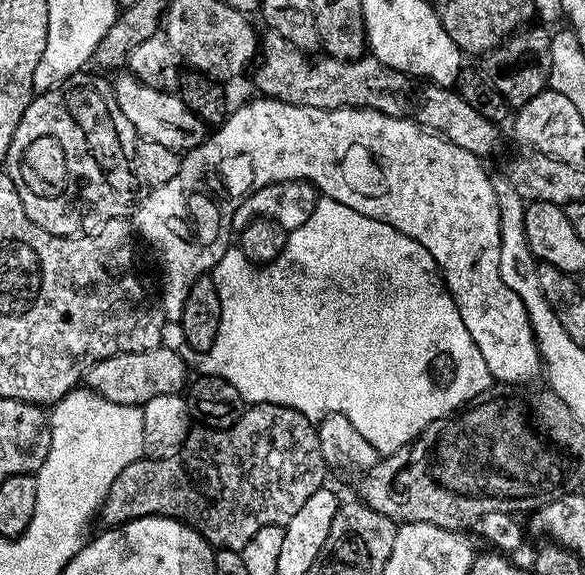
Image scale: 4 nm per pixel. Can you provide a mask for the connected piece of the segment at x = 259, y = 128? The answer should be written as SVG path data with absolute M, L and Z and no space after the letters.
M254 96L251 102L244 103L239 110L231 109L227 113L225 122L221 123L215 130L218 131L215 134L213 131L195 150L189 151L183 157L180 164L180 172L176 172L176 176L172 176L172 180L168 180L168 184L160 184L153 187L147 193L150 195L147 198L145 195L137 203L132 215L133 225L136 227L141 241L143 238L148 245L154 246L156 253L162 254L162 274L166 277L166 283L162 286L160 309L167 319L181 319L182 309L188 300L190 285L198 278L203 277L204 272L213 271L214 265L220 260L220 256L224 256L224 252L228 249L226 233L232 230L230 217L233 215L235 208L242 203L243 198L253 192L253 190L259 190L273 182L300 180L301 182L312 183L321 197L331 198L340 204L348 204L348 208L356 208L356 212L360 212L364 216L372 216L372 220L380 220L384 224L392 224L392 228L404 232L404 236L412 236L412 240L424 244L424 248L428 248L428 252L432 252L432 260L436 260L438 273L441 274L442 281L445 282L446 289L450 291L452 300L460 312L460 320L464 320L464 328L468 328L476 348L480 348L480 356L484 356L484 364L488 366L488 372L495 383L526 384L531 381L529 378L534 378L537 374L540 374L538 341L534 339L534 329L528 320L528 312L524 308L524 300L520 300L520 296L516 296L516 292L512 292L512 288L508 288L508 284L504 284L504 280L500 280L500 204L496 202L494 178L492 174L489 174L482 167L485 166L483 159L477 158L475 154L460 148L454 142L448 142L445 138L433 132L427 132L423 127L410 120L390 118L387 114L381 114L375 110L321 110L320 108L308 108L307 106L288 104L287 102L281 102L275 98L265 96Z

